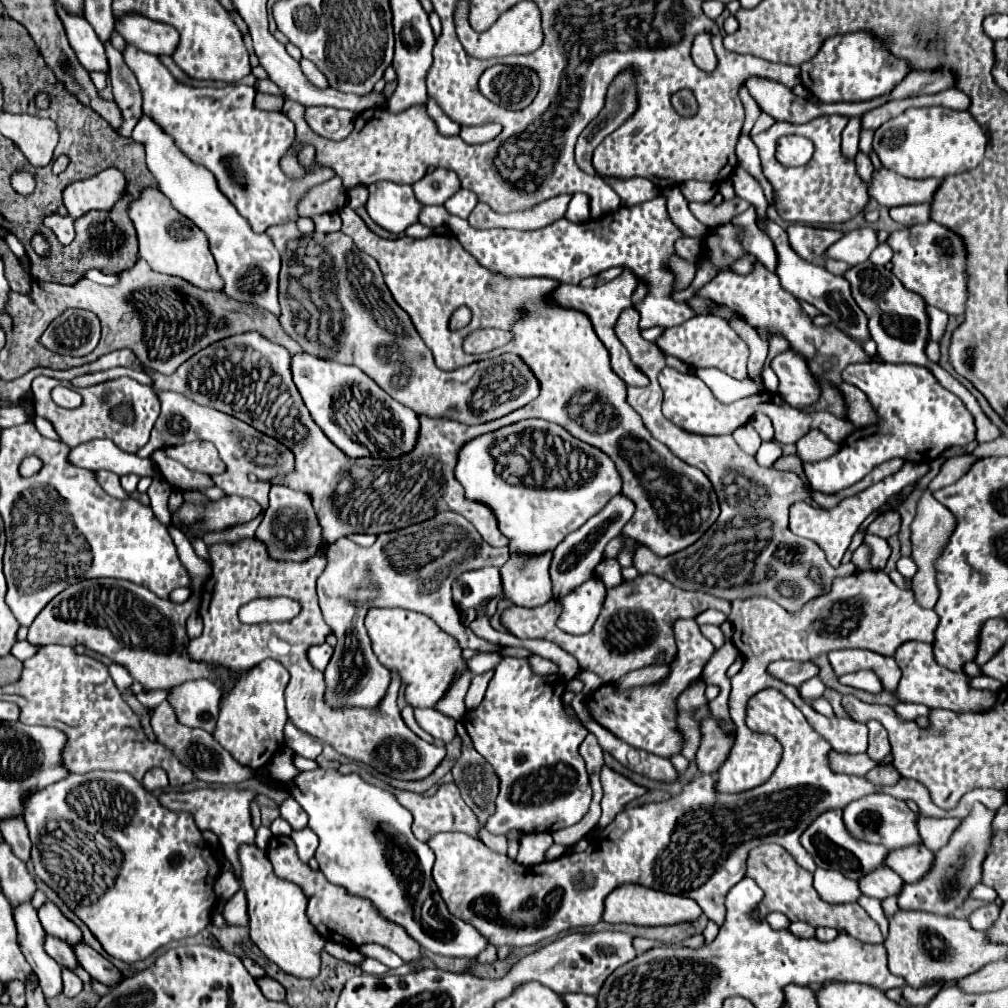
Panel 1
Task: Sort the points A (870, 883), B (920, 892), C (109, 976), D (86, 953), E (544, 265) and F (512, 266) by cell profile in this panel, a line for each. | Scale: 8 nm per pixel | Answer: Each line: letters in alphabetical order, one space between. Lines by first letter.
A
B
C D
E F

